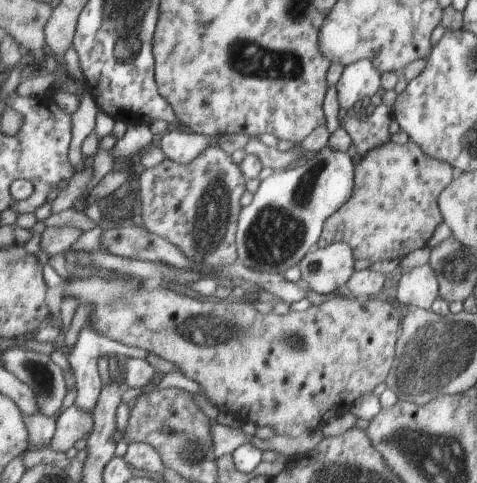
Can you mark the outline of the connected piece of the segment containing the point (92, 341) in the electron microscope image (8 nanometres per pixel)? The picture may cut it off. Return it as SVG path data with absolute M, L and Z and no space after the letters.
M85 324L83 326L74 326L76 331L77 339L74 348L71 353L67 354L67 361L74 372L74 380L76 380L76 400L75 405L80 408L80 412L90 412L94 414L94 408L98 404L98 397L100 396L100 391L102 387L102 380L100 379L100 374L98 373L97 360L101 354L116 354L117 356L125 356L127 358L135 359L145 359L148 356L146 350L140 348L132 348L128 345L120 344L119 342L114 342L106 336L102 336L100 332L96 332L90 324Z

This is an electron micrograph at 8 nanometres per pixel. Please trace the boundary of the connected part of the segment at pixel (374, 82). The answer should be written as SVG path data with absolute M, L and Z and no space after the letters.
M359 60L344 67L342 74L335 78L336 96L340 108L354 112L360 107L367 107L376 99L380 90L381 72L374 68L370 60Z

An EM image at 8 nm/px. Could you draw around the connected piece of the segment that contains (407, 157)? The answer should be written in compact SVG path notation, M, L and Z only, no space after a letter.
M388 141L382 146L369 150L354 164L354 188L349 199L328 216L324 222L317 247L324 248L332 243L345 242L352 248L355 260L378 262L381 260L401 260L410 252L427 246L436 226L442 222L438 210L440 193L452 182L454 169L447 162L426 156L415 142L396 144Z

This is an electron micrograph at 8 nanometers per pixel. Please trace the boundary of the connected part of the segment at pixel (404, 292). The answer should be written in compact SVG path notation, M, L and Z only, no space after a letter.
M430 264L402 271L396 294L400 303L410 309L422 308L430 311L432 302L438 296L438 280Z

